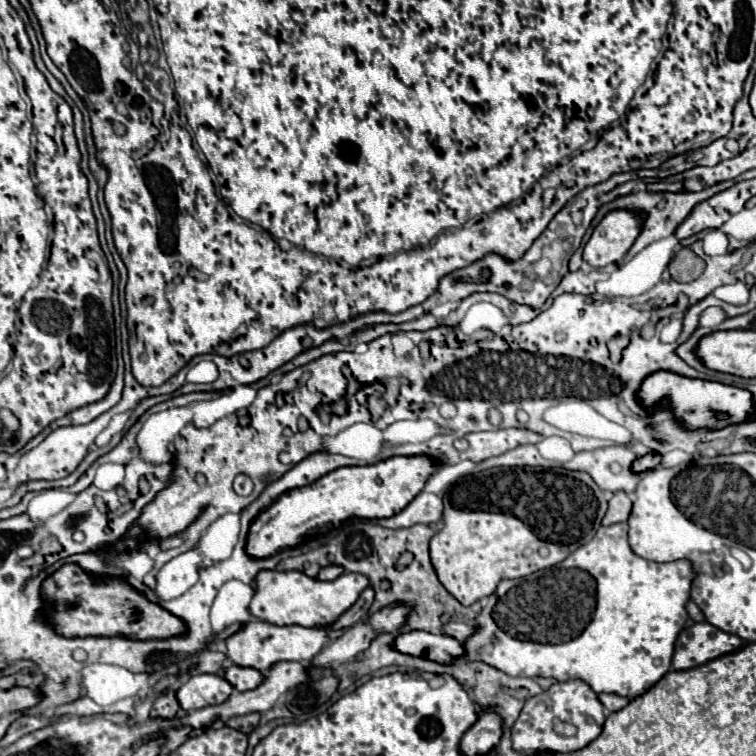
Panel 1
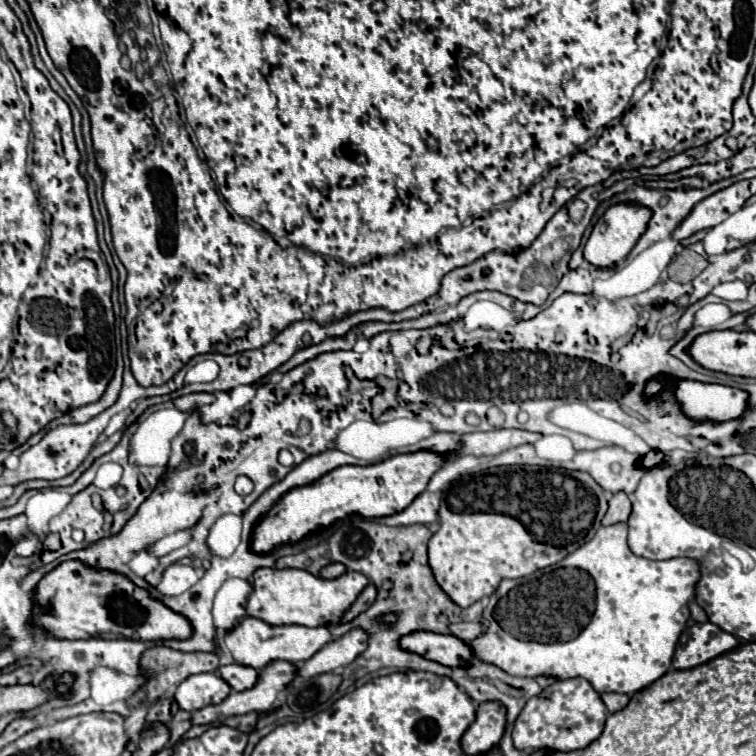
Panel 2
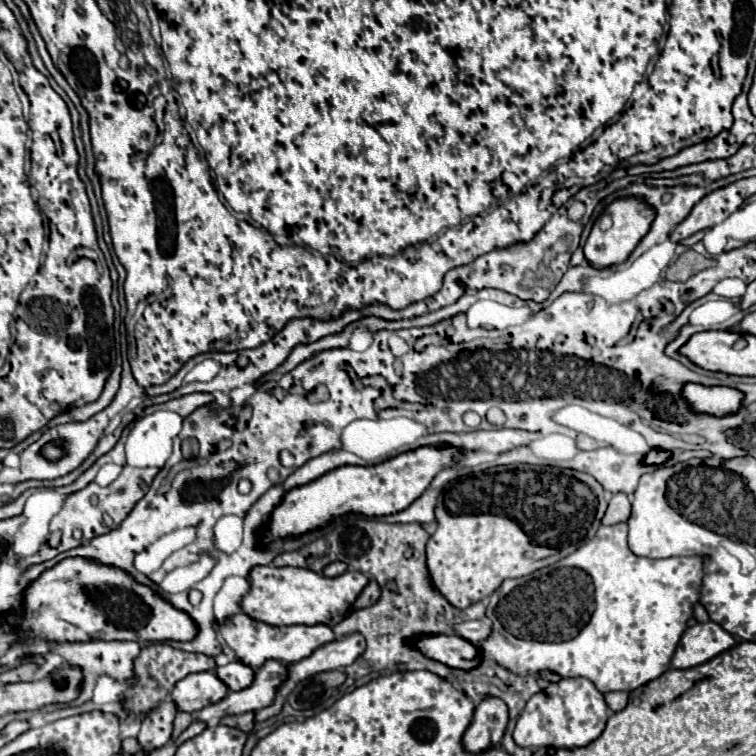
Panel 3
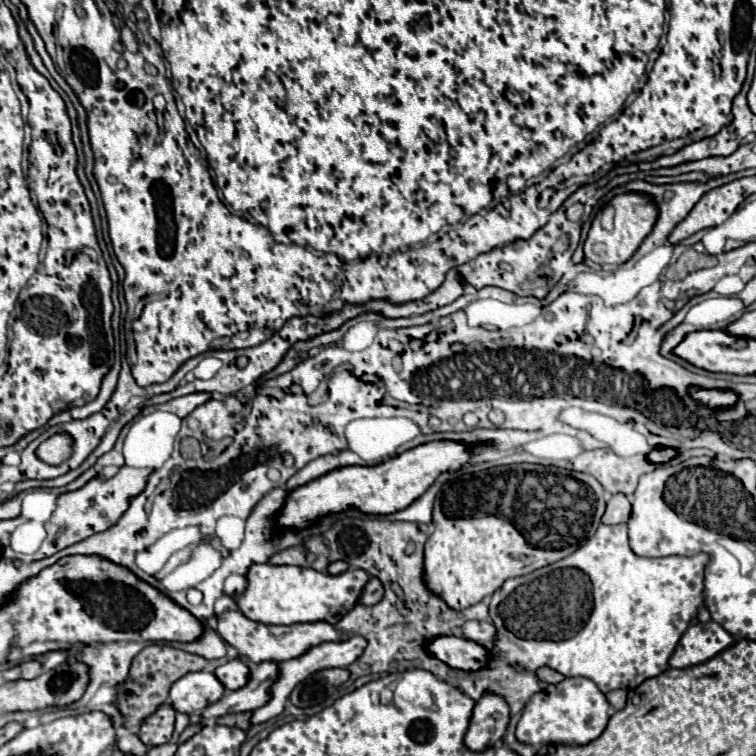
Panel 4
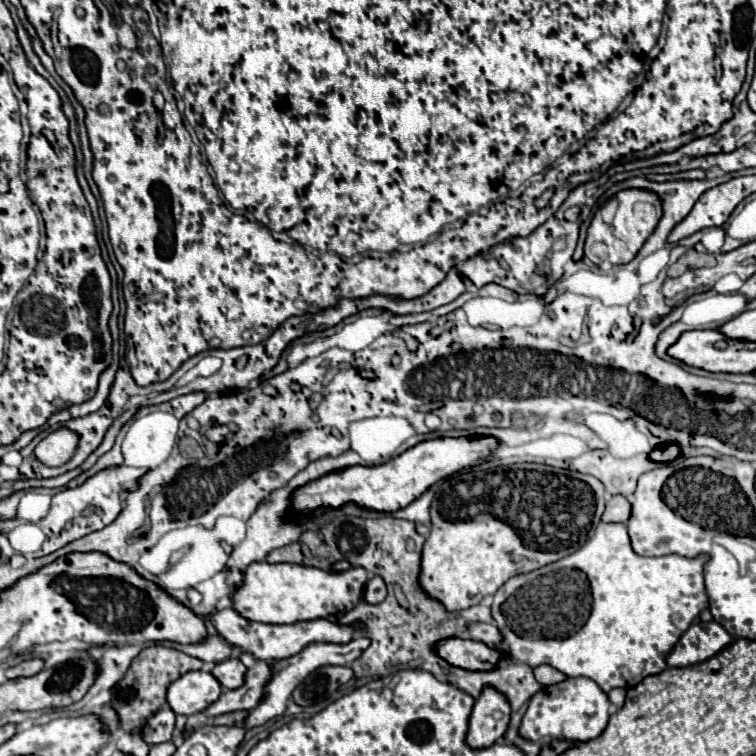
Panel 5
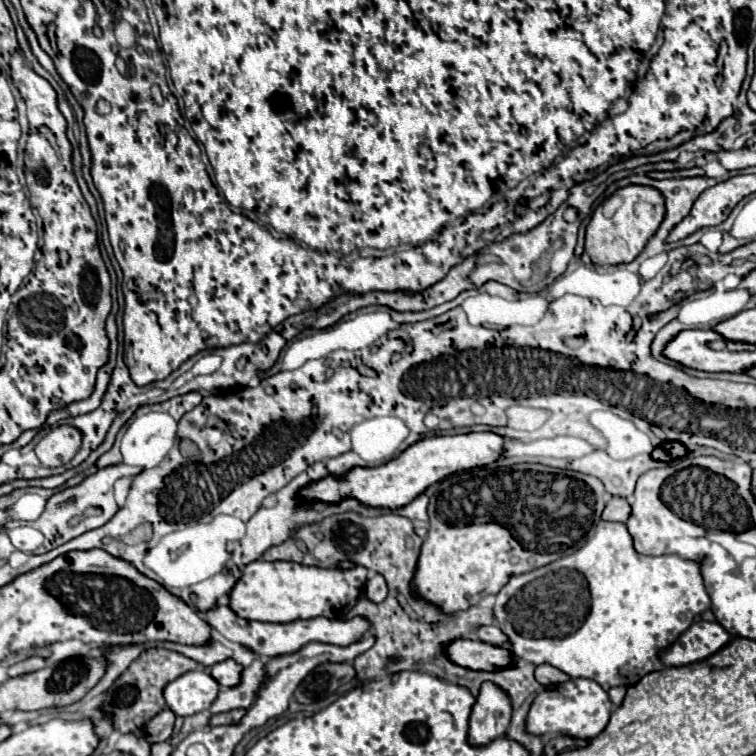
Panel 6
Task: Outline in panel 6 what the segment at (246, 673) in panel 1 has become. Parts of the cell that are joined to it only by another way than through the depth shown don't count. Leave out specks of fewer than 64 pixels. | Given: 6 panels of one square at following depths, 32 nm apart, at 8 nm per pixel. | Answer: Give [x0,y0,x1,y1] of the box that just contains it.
[212,658,242,688]

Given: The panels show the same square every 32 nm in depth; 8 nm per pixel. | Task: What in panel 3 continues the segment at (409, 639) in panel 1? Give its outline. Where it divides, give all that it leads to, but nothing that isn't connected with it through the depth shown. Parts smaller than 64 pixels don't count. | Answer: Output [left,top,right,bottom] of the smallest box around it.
[410,636,482,670]

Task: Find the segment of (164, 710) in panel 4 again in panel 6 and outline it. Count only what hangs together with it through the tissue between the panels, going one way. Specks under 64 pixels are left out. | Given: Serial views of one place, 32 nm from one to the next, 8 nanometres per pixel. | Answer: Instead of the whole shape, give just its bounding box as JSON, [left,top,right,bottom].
[146,708,174,744]

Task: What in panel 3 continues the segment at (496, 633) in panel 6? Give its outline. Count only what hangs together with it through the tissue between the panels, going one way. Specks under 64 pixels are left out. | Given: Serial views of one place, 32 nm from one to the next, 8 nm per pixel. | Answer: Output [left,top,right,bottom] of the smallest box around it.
[456,618,492,644]

